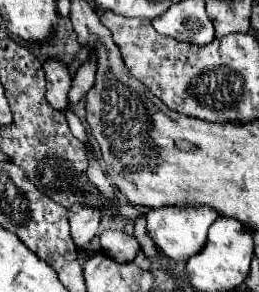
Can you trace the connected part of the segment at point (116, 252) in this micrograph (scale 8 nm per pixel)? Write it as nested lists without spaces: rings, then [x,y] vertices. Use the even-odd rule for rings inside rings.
[[[105,230],[99,236],[99,244],[101,244],[101,252],[105,252],[105,256],[117,260],[119,264],[132,262],[137,255],[139,245],[134,245],[134,237],[129,237],[120,230]]]

